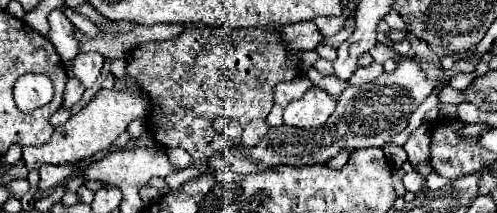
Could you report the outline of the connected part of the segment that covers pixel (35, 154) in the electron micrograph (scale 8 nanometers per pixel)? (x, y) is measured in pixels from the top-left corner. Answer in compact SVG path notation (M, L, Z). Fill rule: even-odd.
M101 89L87 107L83 107L77 115L73 115L65 125L55 127L55 133L49 143L41 147L23 147L23 163L25 167L39 169L41 165L67 165L67 163L77 163L83 161L97 151L105 151L113 145L113 141L127 129L127 125L135 119L145 119L147 117L147 97L139 91L125 89Z

